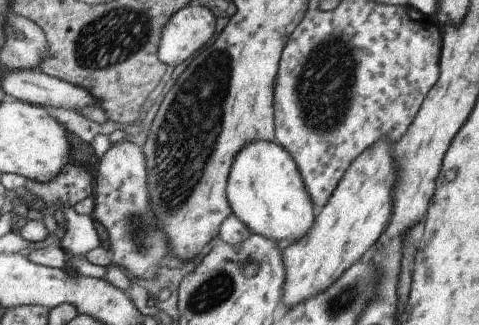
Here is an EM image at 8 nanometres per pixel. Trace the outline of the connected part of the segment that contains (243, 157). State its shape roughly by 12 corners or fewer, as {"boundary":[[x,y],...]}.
{"boundary":[[249,143],[228,178],[234,213],[280,244],[316,209],[295,157]]}

